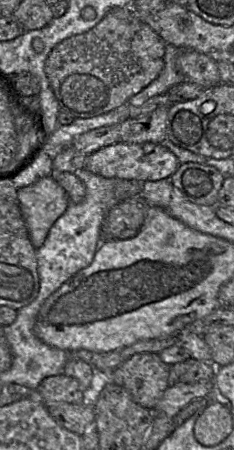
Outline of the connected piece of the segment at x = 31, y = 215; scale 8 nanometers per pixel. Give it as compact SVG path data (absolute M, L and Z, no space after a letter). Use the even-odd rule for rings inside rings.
M51 177L17 190L20 209L33 246L40 248L51 227L69 206L65 190Z

